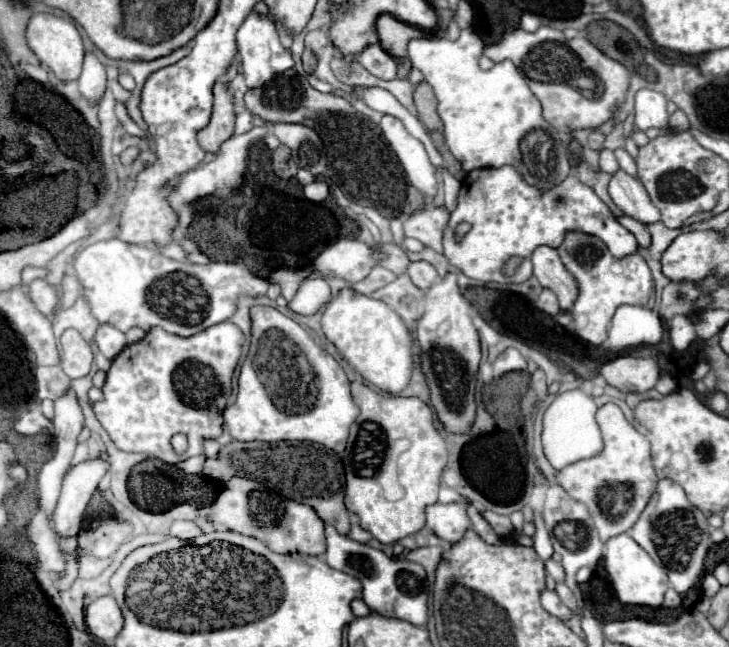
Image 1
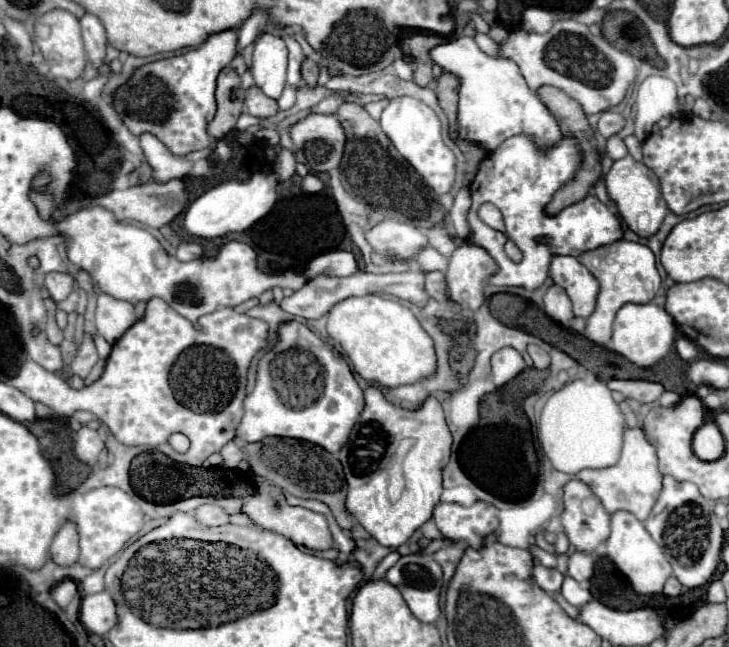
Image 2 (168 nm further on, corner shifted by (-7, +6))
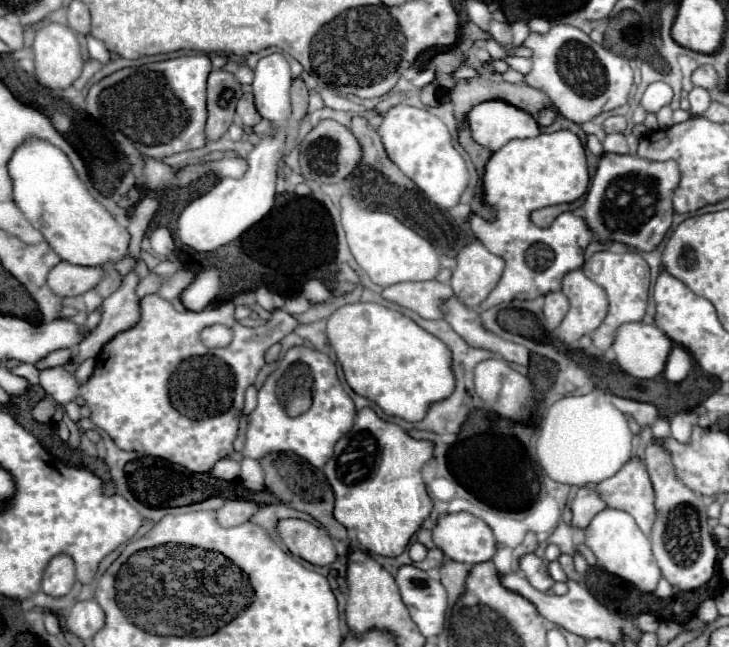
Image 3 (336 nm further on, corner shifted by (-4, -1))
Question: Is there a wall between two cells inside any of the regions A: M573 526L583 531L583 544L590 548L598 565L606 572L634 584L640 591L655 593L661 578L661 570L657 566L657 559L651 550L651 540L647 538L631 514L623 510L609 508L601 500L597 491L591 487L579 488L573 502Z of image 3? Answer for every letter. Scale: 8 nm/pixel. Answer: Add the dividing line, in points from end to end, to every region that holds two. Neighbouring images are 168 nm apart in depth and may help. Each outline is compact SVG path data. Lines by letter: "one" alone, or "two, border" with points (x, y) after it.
A: two, border (608, 507), (601, 509), (581, 528)

